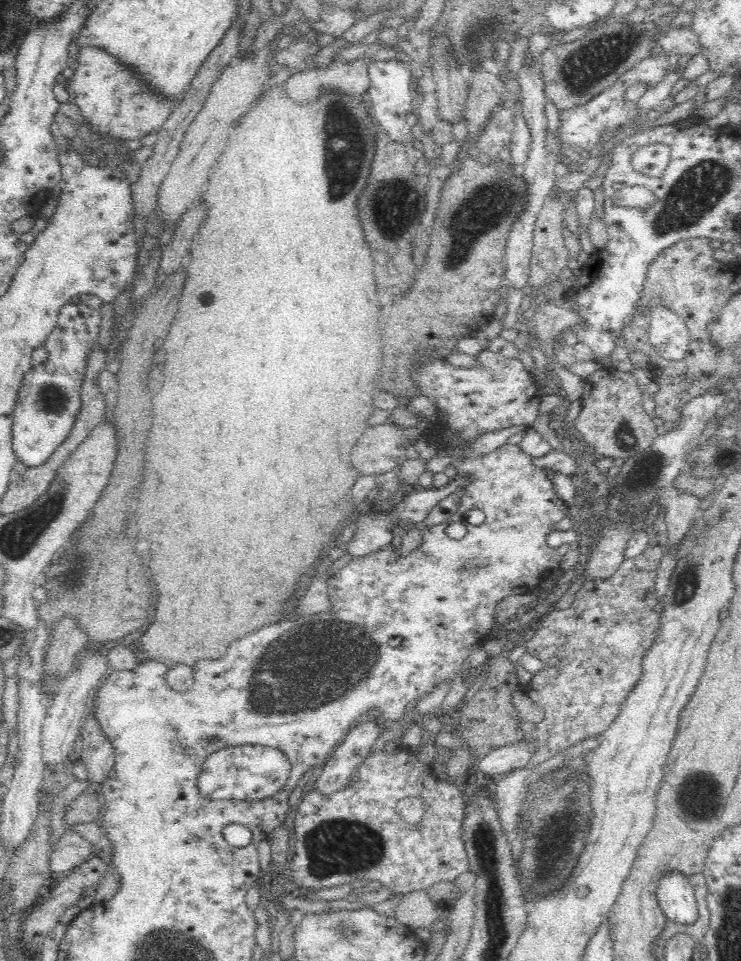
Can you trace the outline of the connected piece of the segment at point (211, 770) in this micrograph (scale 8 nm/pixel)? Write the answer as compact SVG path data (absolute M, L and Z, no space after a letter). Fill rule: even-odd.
M258 744L230 746L206 757L198 775L198 791L208 800L262 801L282 791L290 771L289 758L278 749Z

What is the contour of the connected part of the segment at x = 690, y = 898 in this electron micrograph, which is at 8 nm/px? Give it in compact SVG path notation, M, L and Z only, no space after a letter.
M666 871L657 884L656 896L660 908L670 920L692 924L698 918L694 889L682 872Z

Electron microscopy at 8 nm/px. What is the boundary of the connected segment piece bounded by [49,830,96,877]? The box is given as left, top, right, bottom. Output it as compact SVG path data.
M67 830L66 834L58 840L58 844L53 846L49 866L53 877L69 874L95 852L94 846L88 840L74 830Z

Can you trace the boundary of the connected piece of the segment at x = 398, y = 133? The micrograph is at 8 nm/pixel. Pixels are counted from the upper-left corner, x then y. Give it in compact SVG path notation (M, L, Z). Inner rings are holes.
M393 58L391 60L372 60L368 65L371 80L367 93L371 97L373 116L384 128L386 135L396 142L414 141L413 128L418 122L418 115L412 112L412 84L411 63Z

